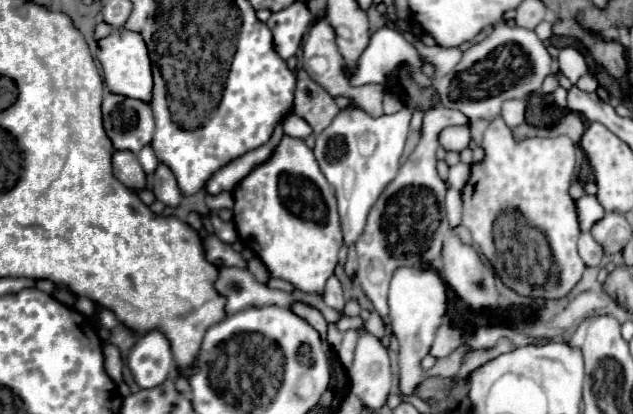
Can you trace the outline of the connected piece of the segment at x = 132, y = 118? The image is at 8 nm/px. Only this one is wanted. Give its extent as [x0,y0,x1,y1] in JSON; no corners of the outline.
[103,93,155,153]

